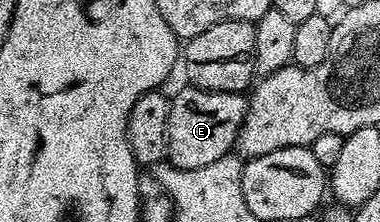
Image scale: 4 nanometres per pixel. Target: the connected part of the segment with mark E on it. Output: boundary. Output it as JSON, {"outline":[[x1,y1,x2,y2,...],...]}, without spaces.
{"outline":[[185,85,185,88,169,99,167,117,168,162,179,169,203,169,234,150,237,134,243,125,243,117,249,108,249,100,235,91,205,91,201,87]]}

